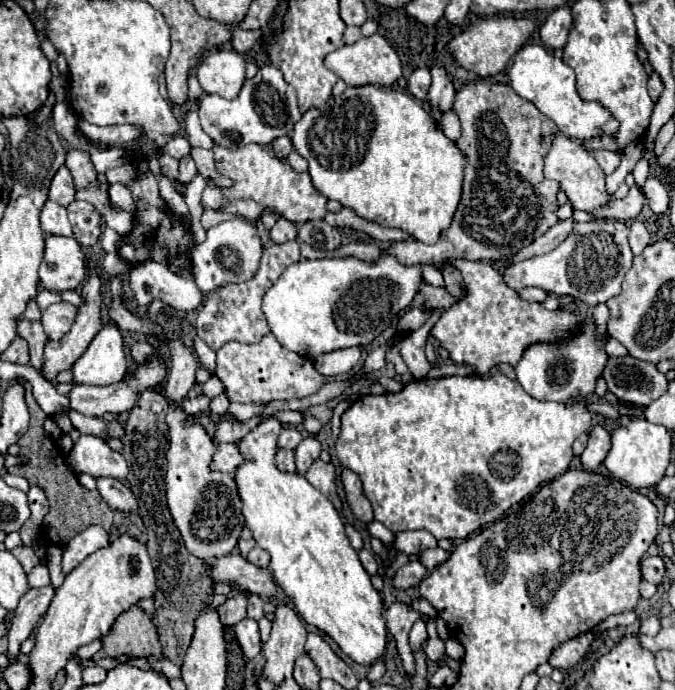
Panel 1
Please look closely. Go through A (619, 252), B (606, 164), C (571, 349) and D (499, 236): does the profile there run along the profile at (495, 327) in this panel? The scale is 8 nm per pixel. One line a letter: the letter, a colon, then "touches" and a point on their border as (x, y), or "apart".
A: touches (506, 283)
B: apart
C: touches (546, 341)
D: touches (473, 260)

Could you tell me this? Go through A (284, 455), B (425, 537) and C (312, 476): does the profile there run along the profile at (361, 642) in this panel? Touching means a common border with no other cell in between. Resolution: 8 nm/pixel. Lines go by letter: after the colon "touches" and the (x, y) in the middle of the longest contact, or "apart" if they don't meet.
A: touches (277, 465)
B: apart
C: touches (322, 493)

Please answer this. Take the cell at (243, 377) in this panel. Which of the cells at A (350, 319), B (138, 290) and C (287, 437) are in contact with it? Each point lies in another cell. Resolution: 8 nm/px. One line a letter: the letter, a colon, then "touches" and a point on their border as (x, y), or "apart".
A: touches (287, 349)
B: apart
C: apart

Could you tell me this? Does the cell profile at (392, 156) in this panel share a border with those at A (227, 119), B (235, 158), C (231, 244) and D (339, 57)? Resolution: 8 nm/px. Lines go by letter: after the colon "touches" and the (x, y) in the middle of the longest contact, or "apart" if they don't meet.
A: touches (294, 125)
B: touches (314, 186)
C: apart
D: touches (370, 84)

